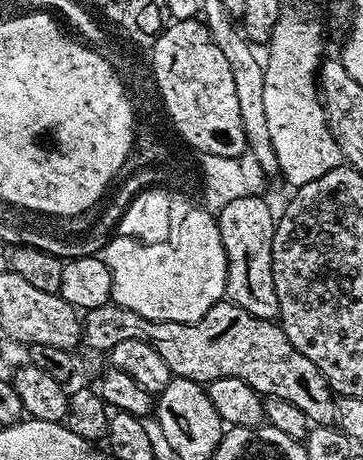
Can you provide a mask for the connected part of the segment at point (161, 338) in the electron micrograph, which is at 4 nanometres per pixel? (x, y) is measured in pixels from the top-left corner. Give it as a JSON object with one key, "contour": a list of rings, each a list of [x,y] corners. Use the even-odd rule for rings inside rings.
{"contour":[[[221,300],[213,304],[210,312],[202,316],[197,322],[159,322],[158,320],[146,320],[146,316],[138,316],[138,312],[130,312],[130,308],[122,308],[115,304],[109,304],[102,308],[94,308],[87,311],[82,318],[82,342],[92,350],[104,350],[110,352],[114,344],[123,344],[126,340],[142,340],[142,344],[150,344],[162,360],[166,360],[166,368],[177,378],[194,380],[201,384],[207,384],[214,380],[222,380],[222,376],[230,376],[234,380],[242,380],[250,384],[262,396],[277,398],[278,400],[290,400],[302,412],[306,412],[309,423],[321,426],[330,426],[336,420],[336,398],[332,389],[328,386],[324,374],[286,336],[286,332],[275,321],[267,318],[255,318],[246,312],[246,308],[238,308],[238,304],[227,300]]]}

